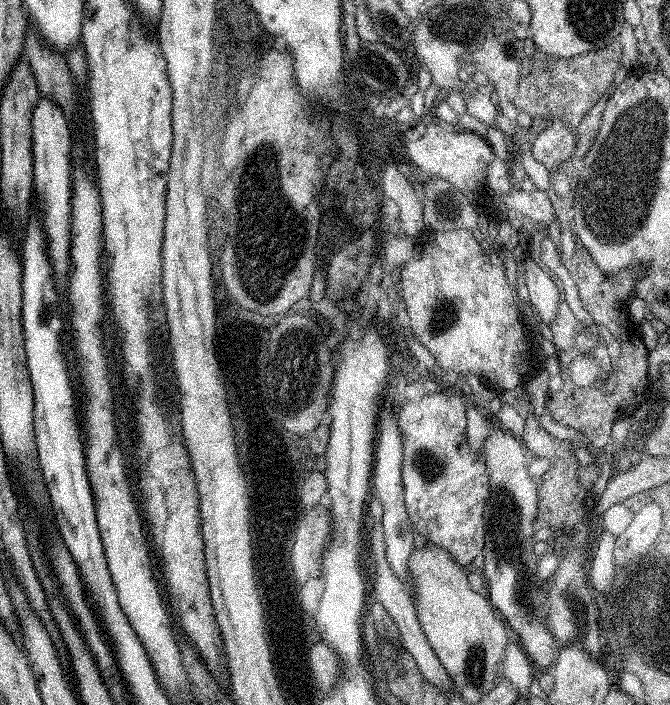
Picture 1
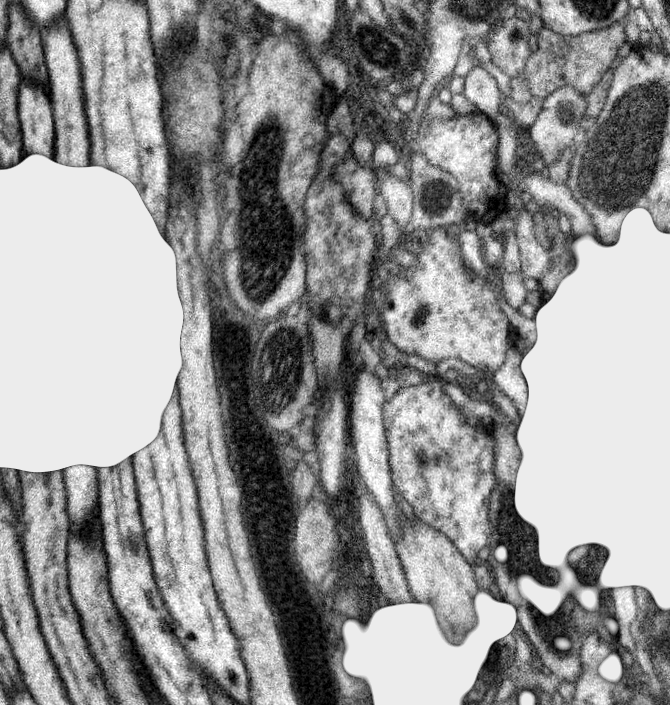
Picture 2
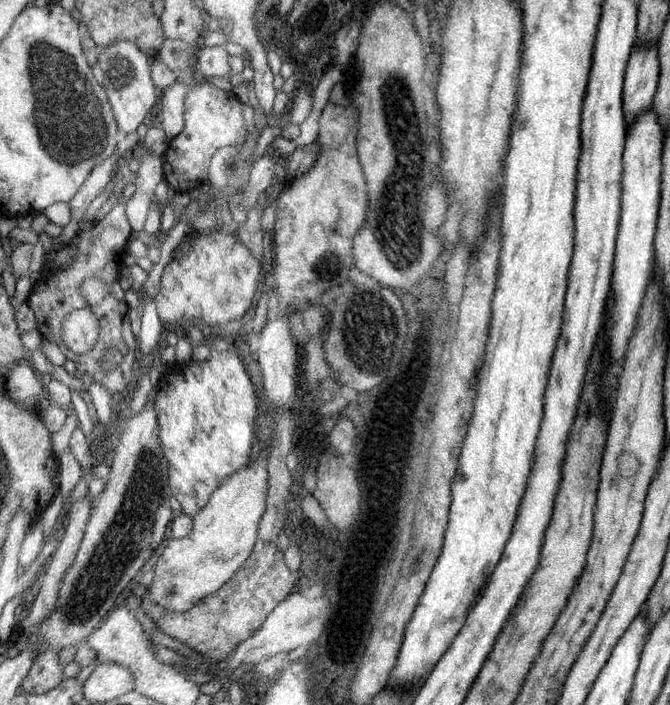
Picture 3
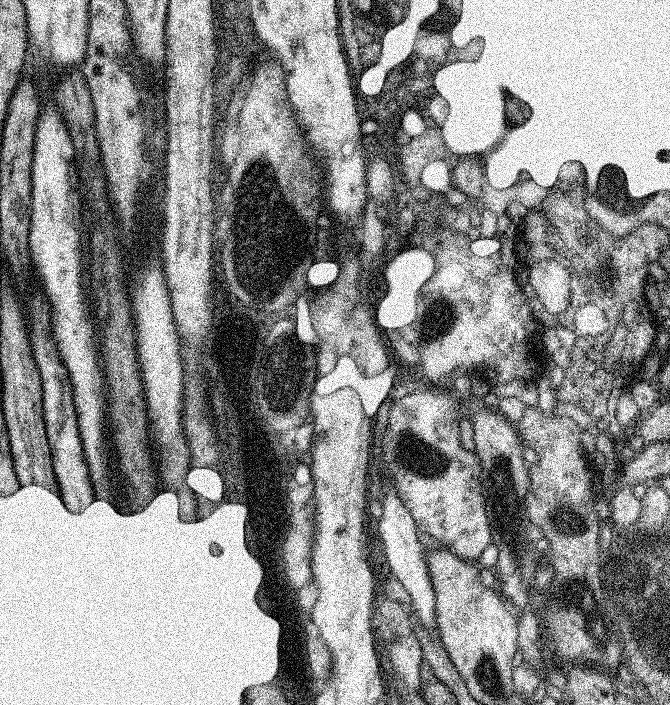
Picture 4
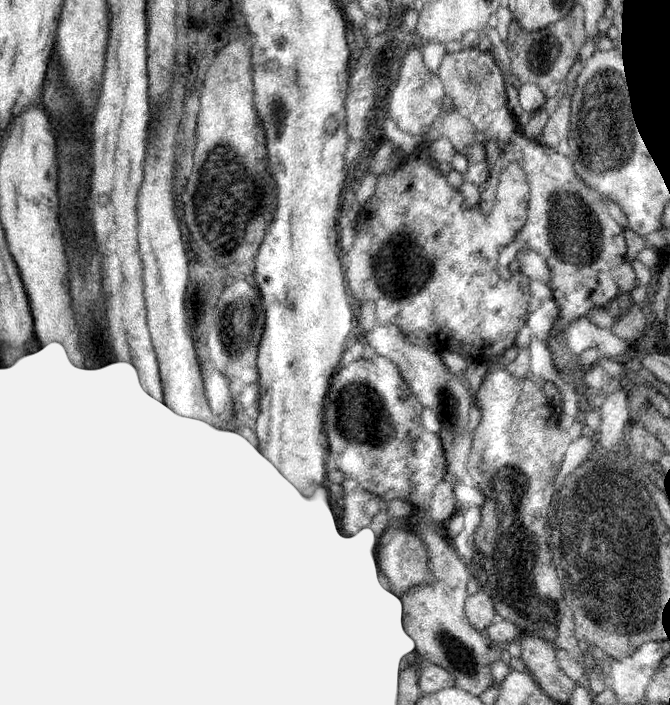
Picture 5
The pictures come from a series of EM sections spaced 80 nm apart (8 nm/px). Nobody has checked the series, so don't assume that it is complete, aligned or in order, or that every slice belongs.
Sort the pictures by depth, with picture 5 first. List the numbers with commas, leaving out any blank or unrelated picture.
5, 4, 1, 2, 3

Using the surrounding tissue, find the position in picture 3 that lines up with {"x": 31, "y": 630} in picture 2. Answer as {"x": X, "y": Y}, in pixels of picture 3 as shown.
{"x": 616, "y": 606}

